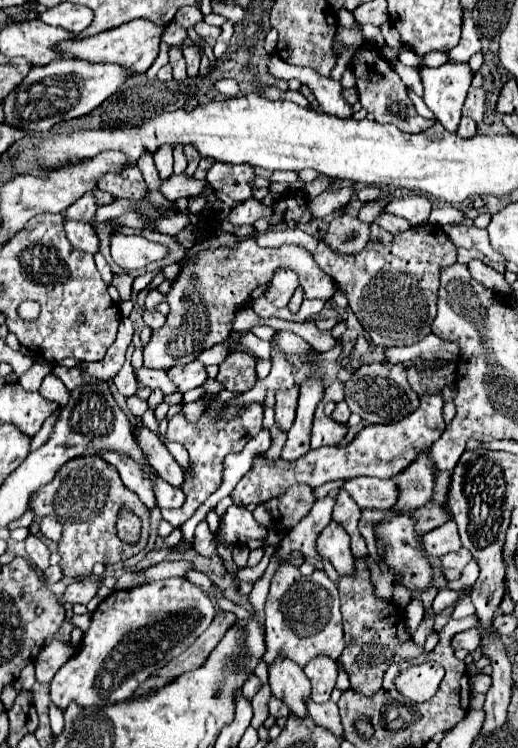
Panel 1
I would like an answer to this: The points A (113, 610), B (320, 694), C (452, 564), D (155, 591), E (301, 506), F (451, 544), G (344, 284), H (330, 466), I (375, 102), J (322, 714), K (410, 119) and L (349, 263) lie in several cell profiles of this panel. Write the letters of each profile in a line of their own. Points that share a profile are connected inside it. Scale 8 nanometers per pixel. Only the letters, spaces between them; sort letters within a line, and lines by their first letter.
A D
B
C
E
F
G L
H
I K
J

